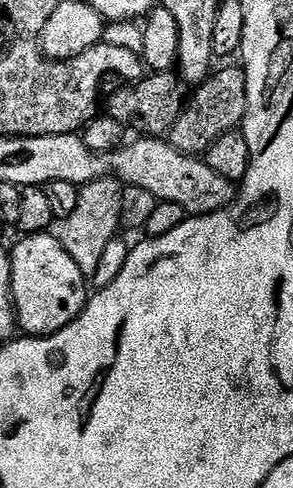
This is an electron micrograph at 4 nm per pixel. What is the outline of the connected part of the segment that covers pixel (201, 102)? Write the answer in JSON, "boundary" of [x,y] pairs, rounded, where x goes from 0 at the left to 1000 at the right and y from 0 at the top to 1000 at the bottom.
{"boundary":[[[802,131],[765,133],[775,135],[765,143],[737,141],[710,152],[696,168],[662,178],[666,195],[648,195],[631,223],[614,230],[614,242],[590,254],[577,289],[584,299],[621,316],[703,318],[710,303],[754,279],[826,260],[843,227],[843,148],[840,141],[816,137],[812,143],[788,133]]]}

